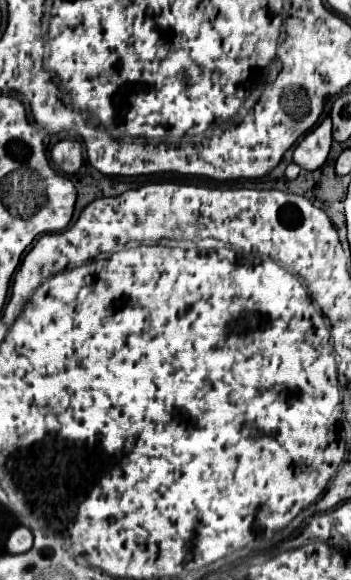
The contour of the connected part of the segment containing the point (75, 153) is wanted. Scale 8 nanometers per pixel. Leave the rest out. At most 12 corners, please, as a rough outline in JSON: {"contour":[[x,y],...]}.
{"contour":[[62,139],[52,149],[52,161],[66,173],[82,165],[82,145]]}

